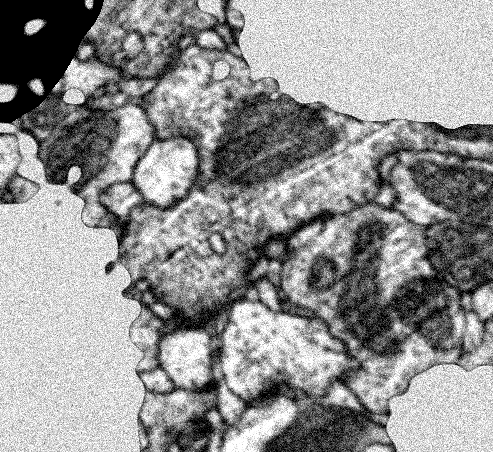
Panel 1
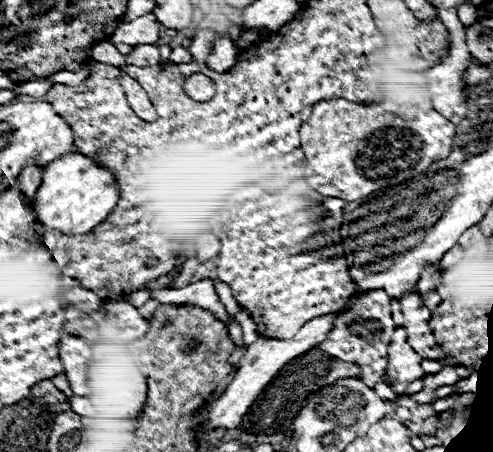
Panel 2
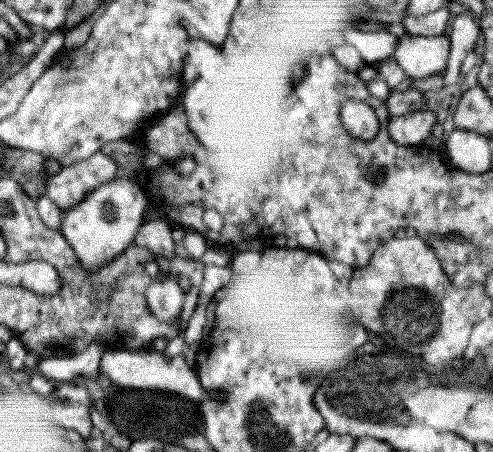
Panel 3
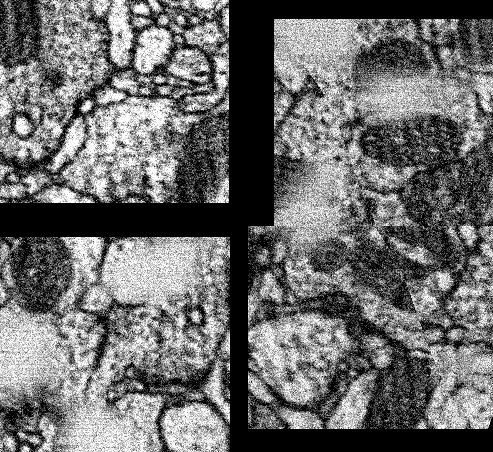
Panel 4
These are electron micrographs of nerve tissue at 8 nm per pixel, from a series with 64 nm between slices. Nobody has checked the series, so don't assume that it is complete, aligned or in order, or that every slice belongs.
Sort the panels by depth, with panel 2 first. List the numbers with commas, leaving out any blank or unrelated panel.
2, 3, 4, 1

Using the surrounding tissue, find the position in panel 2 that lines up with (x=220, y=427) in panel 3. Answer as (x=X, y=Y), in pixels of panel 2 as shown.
(x=336, y=347)

